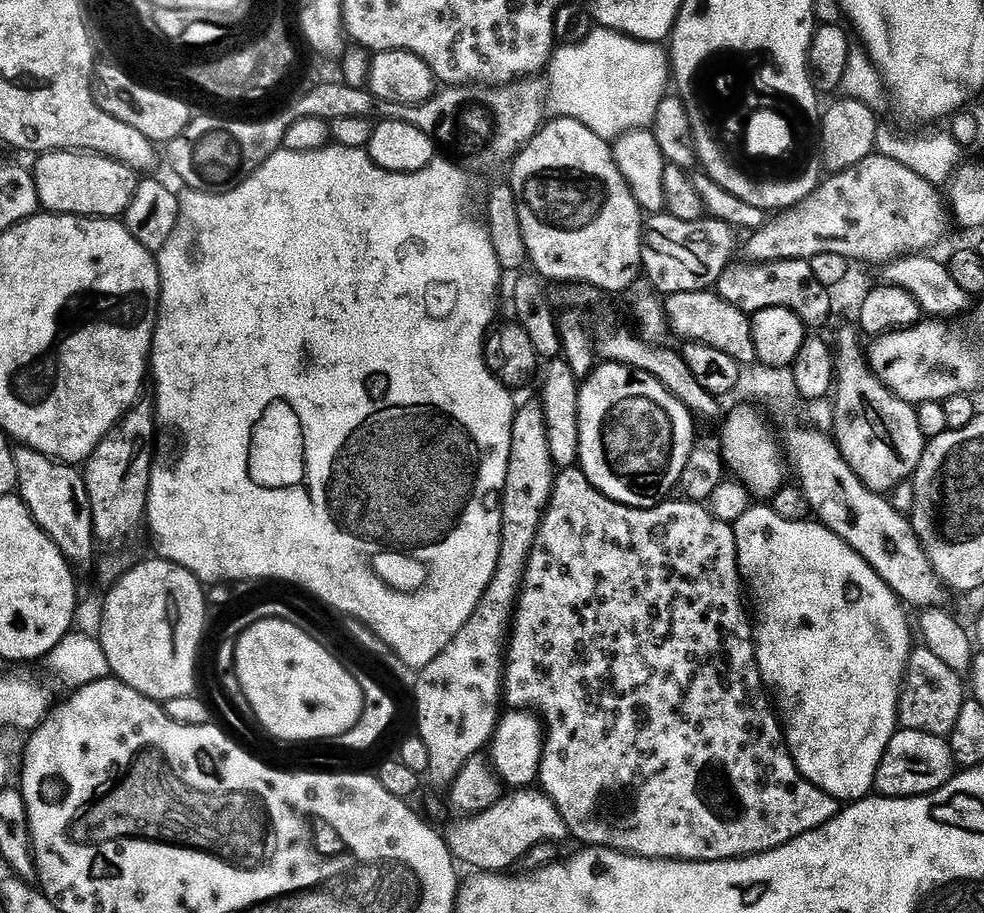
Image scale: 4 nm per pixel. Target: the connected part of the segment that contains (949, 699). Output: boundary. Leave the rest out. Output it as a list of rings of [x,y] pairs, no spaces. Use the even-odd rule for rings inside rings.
[[[913,647],[912,655],[908,657],[903,688],[900,690],[899,727],[945,738],[951,737],[966,699],[966,684],[960,680],[963,680],[961,673],[950,670],[950,666],[946,666],[946,662],[942,662],[942,658],[937,655],[930,654],[928,648]]]

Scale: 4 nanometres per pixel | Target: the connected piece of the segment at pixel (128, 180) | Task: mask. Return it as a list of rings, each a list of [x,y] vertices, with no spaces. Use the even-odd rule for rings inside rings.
[[[57,150],[37,155],[35,199],[40,199],[41,209],[48,210],[52,200],[48,192],[64,192],[65,216],[86,216],[89,218],[120,218],[128,211],[136,193],[137,173],[122,162],[101,156],[99,152],[77,152]]]

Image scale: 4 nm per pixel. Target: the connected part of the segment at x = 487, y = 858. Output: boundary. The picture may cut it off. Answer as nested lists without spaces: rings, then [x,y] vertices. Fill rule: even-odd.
[[[516,790],[505,795],[488,812],[465,819],[464,825],[450,836],[450,847],[457,861],[469,864],[484,874],[504,874],[511,864],[516,864],[527,852],[535,850],[539,844],[551,840],[564,840],[570,835],[565,813],[556,801],[545,796],[540,790]]]

